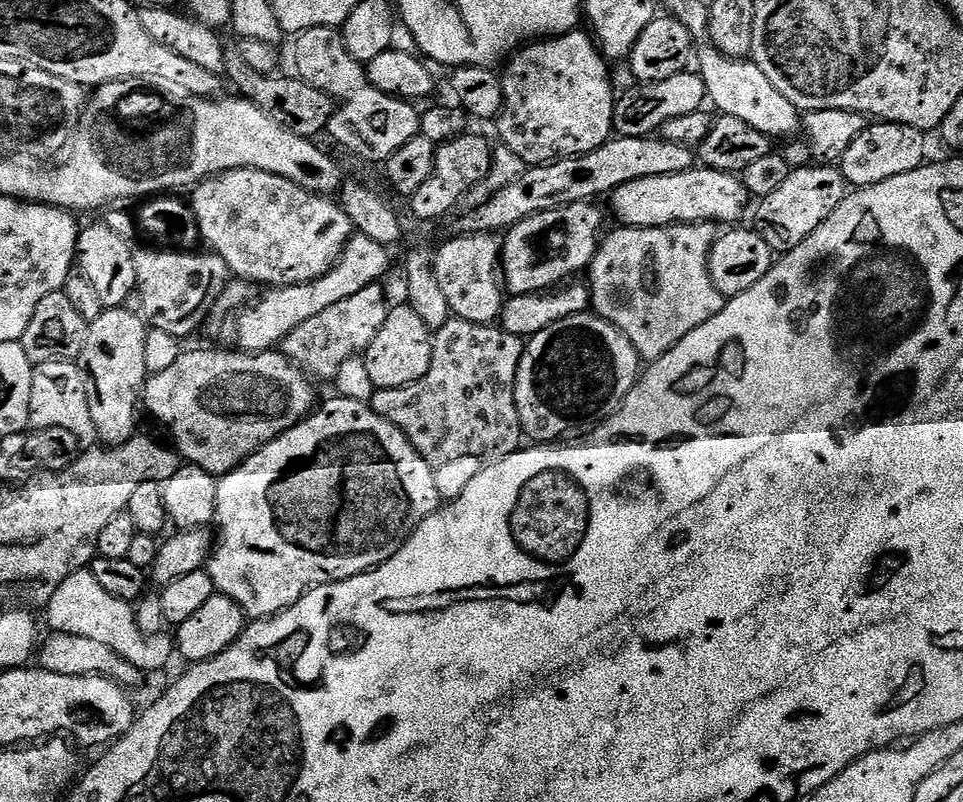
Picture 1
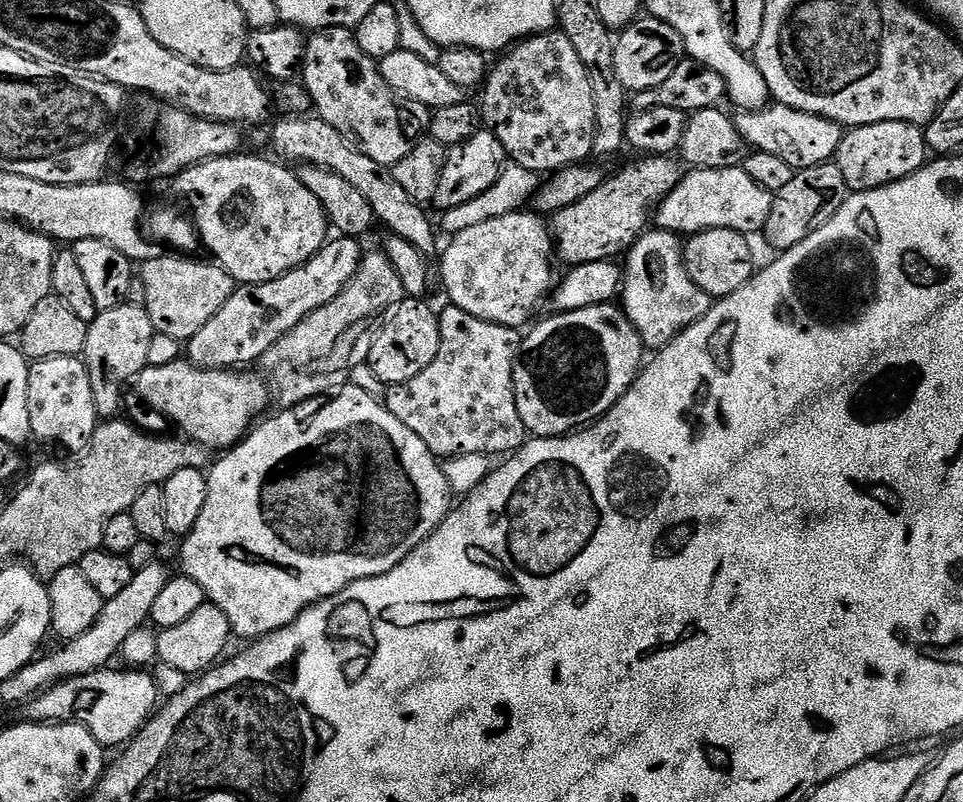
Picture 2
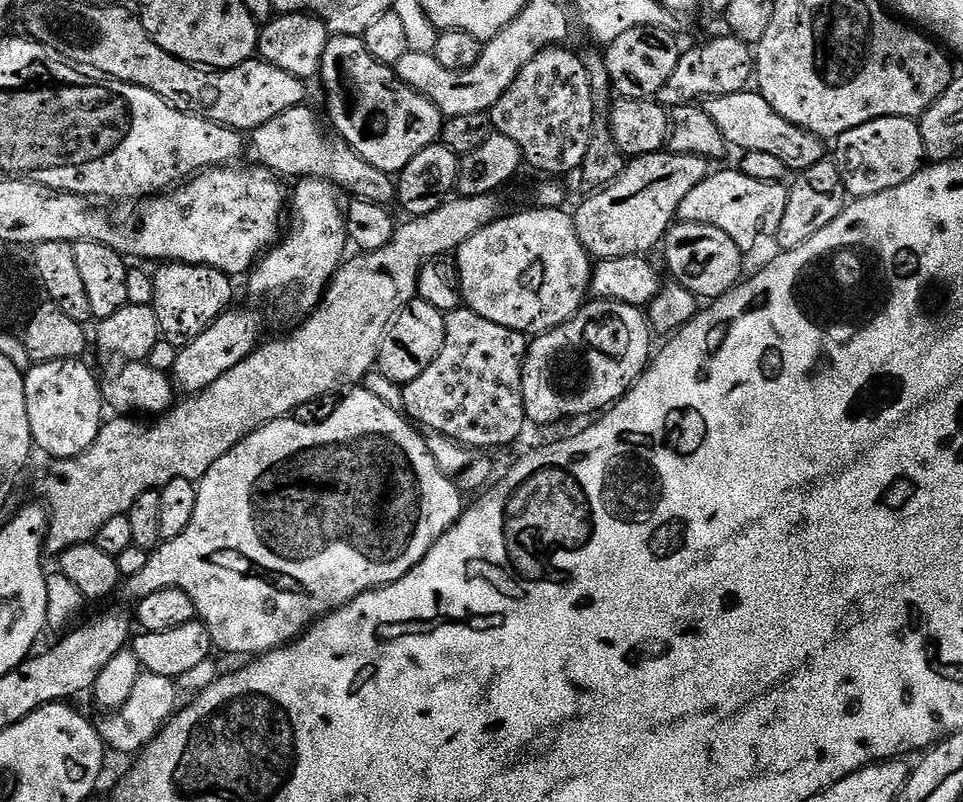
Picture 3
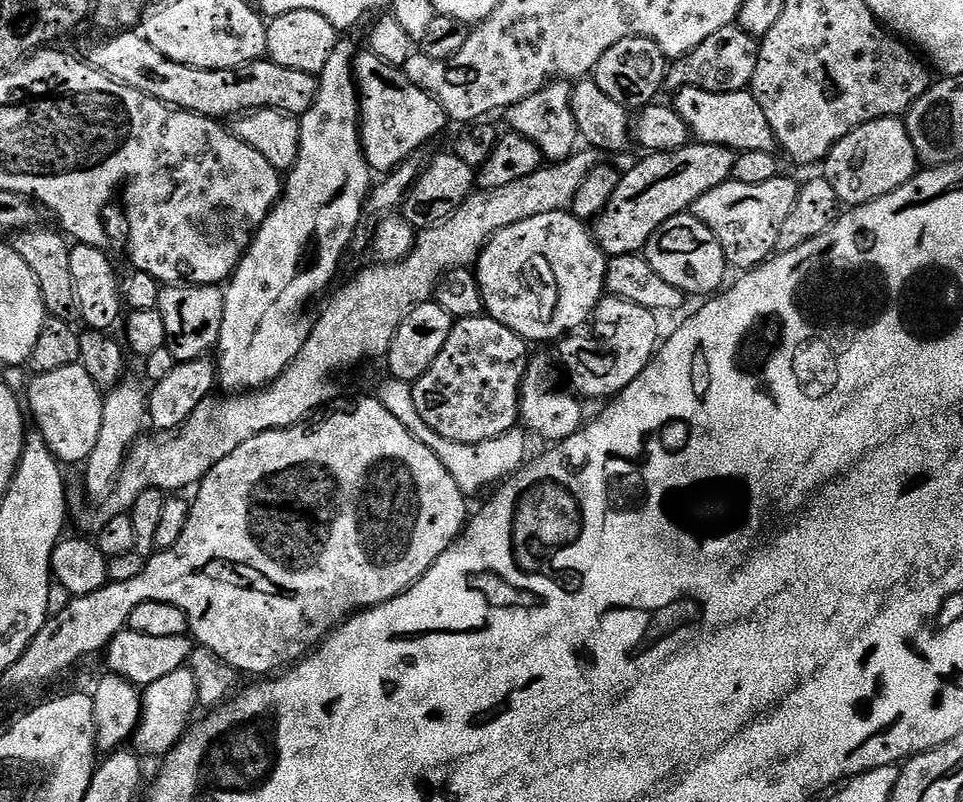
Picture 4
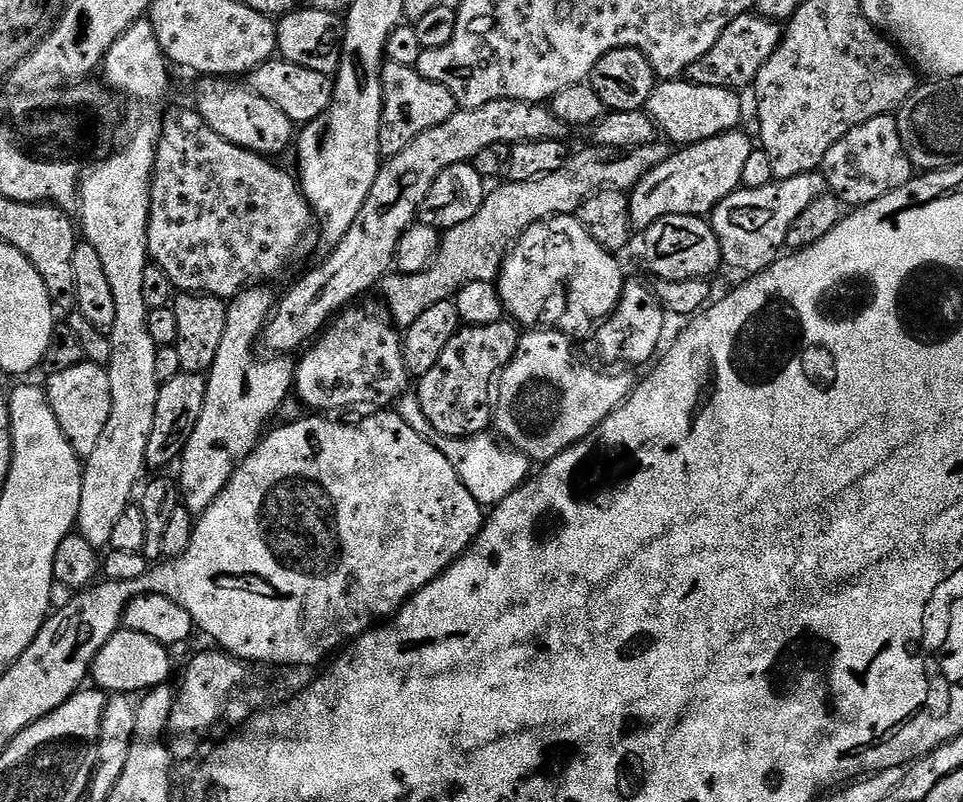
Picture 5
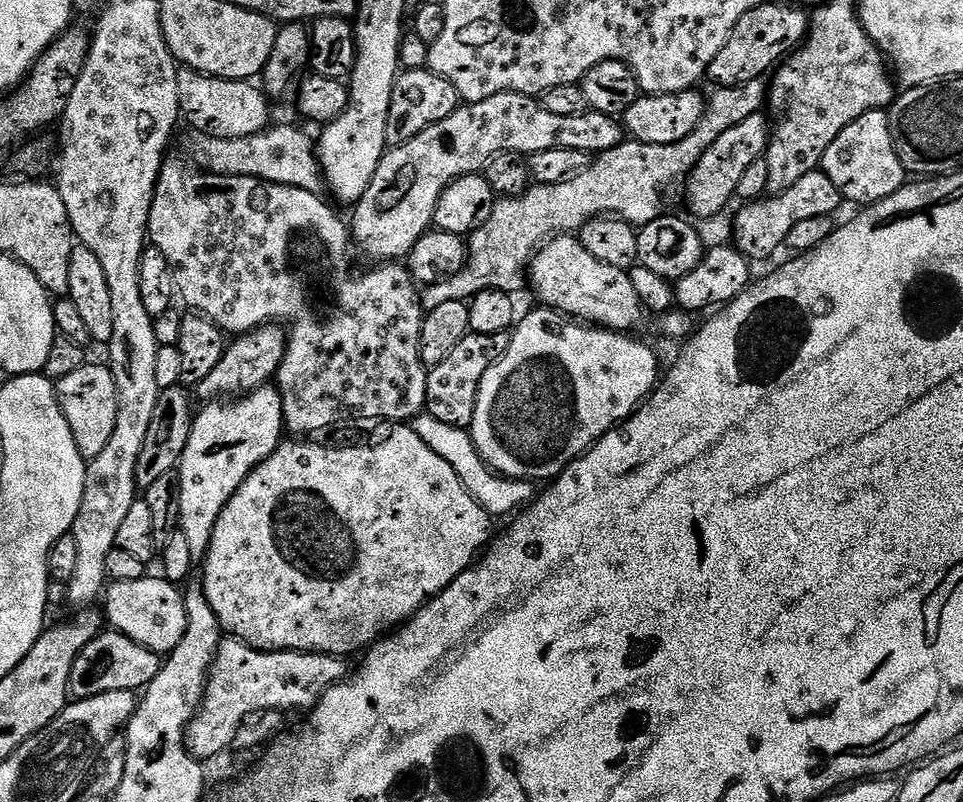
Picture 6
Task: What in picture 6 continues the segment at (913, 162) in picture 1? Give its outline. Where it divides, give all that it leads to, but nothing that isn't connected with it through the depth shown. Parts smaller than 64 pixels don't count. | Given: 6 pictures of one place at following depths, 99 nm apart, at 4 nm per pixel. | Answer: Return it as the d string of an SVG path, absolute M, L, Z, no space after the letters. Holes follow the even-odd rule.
M887 111L867 112L862 114L862 118L850 122L850 126L846 126L846 130L842 130L842 134L838 134L838 138L834 138L834 142L830 142L830 150L826 150L819 171L824 172L826 178L830 178L830 182L834 182L834 186L838 186L841 197L847 203L849 200L850 203L856 204L855 206L876 204L879 200L890 198L890 194L903 188L906 183L906 173L894 150Z

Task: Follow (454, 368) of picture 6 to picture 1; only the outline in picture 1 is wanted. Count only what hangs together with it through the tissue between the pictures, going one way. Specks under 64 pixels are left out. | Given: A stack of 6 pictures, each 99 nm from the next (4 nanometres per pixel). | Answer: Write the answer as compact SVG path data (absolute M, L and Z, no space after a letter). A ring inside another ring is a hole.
M459 318L435 329L432 342L432 365L418 382L404 388L382 388L372 395L370 407L385 416L406 434L406 438L430 465L450 462L454 458L479 456L499 458L520 451L522 429L516 405L516 375L522 362L525 341L499 326L475 324Z

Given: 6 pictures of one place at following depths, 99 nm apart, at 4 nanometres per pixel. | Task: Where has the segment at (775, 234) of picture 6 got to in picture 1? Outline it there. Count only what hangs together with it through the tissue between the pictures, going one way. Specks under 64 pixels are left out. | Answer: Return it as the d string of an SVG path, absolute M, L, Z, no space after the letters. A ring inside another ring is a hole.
M703 166L691 168L682 174L658 174L654 178L626 182L612 191L611 200L619 223L629 228L669 228L671 224L709 222L732 226L743 221L740 219L750 203L748 191L739 175Z

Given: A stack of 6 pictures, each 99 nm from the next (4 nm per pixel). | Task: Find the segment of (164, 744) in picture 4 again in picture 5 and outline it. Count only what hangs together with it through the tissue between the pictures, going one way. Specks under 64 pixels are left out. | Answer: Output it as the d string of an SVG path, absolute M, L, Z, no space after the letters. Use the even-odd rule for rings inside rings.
M223 650L211 651L200 652L189 662L188 669L180 680L180 692L178 688L172 701L166 743L176 762L190 759L199 750L200 743L204 740L204 731L215 722L217 724L225 701L245 683L245 661L238 660Z

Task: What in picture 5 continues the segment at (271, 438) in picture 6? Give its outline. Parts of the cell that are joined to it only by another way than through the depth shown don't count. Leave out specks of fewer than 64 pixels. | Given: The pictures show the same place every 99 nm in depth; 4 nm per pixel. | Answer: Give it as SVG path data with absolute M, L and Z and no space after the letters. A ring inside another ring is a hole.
M249 286L243 292L233 296L228 304L228 313L226 314L226 330L222 333L222 346L218 346L218 358L214 358L214 366L208 369L206 373L206 383L204 386L204 405L202 406L202 414L198 418L198 426L194 426L194 434L190 434L190 438L184 447L184 454L178 461L178 469L180 468L180 480L178 479L178 487L180 490L180 499L183 507L187 508L193 514L205 512L206 509L214 502L214 498L218 498L218 494L230 482L230 478L236 472L236 467L242 463L250 453L252 453L257 444L260 443L262 437L265 435L266 429L269 427L268 419L272 415L279 413L284 407L284 401L293 395L294 385L296 382L296 367L293 357L288 354L276 354L271 358L264 358L268 360L255 360L252 357L252 351L258 348L258 341L261 339L264 323L268 320L268 315L271 314L274 307L274 295L268 286Z

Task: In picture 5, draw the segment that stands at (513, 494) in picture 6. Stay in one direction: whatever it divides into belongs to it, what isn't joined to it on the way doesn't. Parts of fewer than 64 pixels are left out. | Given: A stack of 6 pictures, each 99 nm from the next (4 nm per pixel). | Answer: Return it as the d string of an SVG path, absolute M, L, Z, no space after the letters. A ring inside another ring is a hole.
M415 391L405 392L396 401L394 411L400 415L402 422L406 422L406 426L410 426L410 430L414 430L414 434L430 437L438 454L442 454L442 458L446 458L446 462L450 462L450 466L454 466L462 486L466 486L466 490L470 490L470 494L474 494L474 498L480 505L501 504L506 498L510 498L510 494L514 494L514 490L521 488L530 479L530 473L534 468L533 461L522 455L517 448L505 446L495 435L443 436L433 432L426 414L422 414L422 406L418 402Z

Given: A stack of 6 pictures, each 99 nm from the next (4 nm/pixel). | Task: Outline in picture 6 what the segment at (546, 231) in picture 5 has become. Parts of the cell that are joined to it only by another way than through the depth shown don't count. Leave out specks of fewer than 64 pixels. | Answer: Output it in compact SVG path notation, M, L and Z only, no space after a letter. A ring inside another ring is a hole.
M561 234L545 243L532 257L530 265L530 288L536 291L536 296L545 308L555 308L569 318L587 322L592 326L609 328L611 332L631 333L631 328L636 328L646 317L643 300L640 299L638 290L634 290L631 275L618 266L606 266L606 262L598 262L586 246L575 235Z

